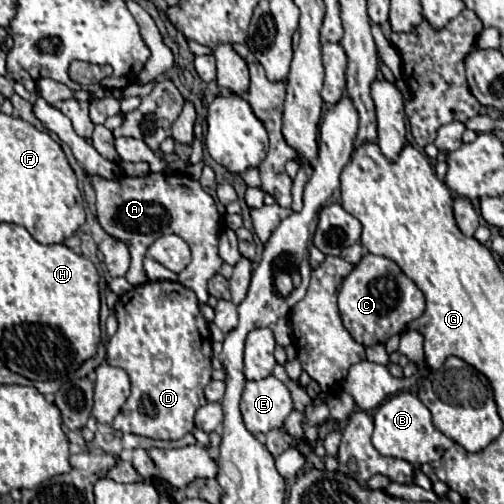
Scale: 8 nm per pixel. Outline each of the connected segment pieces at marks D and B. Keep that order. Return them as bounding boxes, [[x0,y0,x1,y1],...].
[[106,281,212,439],[372,393,452,465]]

